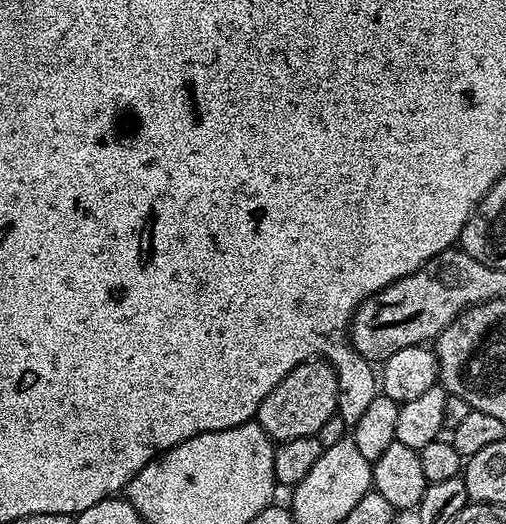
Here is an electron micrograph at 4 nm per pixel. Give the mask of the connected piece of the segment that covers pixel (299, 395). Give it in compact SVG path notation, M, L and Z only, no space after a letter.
M314 360L299 364L269 395L263 404L259 404L255 421L267 432L274 443L280 444L296 438L311 438L338 413L337 397L339 396L339 380L333 367L328 360Z

